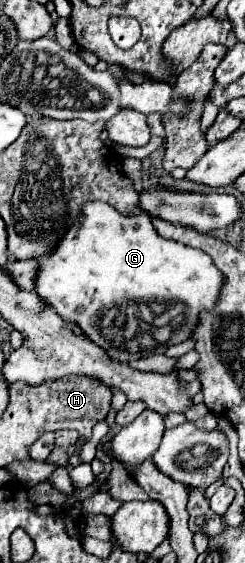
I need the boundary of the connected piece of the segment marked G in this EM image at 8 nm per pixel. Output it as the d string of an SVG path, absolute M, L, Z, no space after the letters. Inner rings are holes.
M89 202L83 206L83 214L81 218L69 228L69 232L63 236L63 240L57 244L57 248L49 254L39 258L41 262L41 270L39 270L39 278L37 278L37 292L39 296L57 310L57 314L67 320L67 322L75 322L79 324L79 328L101 348L107 350L107 354L113 360L119 360L119 350L129 350L129 352L137 352L143 350L145 356L155 354L155 334L159 330L167 330L165 334L165 348L171 344L177 344L177 324L181 324L181 312L185 310L185 340L191 336L193 328L199 324L199 316L201 312L209 312L217 306L217 296L221 296L221 284L225 282L225 276L221 276L221 270L217 270L217 266L213 264L211 256L185 246L181 242L175 240L167 240L161 238L155 228L151 226L151 218L147 214L139 214L139 216L123 216L119 214L113 206L109 206L107 202ZM147 298L157 298L157 300L167 300L167 302L177 302L185 308L169 308L169 316L171 316L171 324L167 324L165 328L161 326L153 326L153 324L143 324L143 330L139 330L133 338L115 338L113 330L119 328L117 326L101 326L99 328L103 332L97 332L97 328L93 328L93 324L97 324L97 316L103 316L107 310L111 308L119 308L127 302L147 302ZM105 336L109 336L113 342L105 344Z

